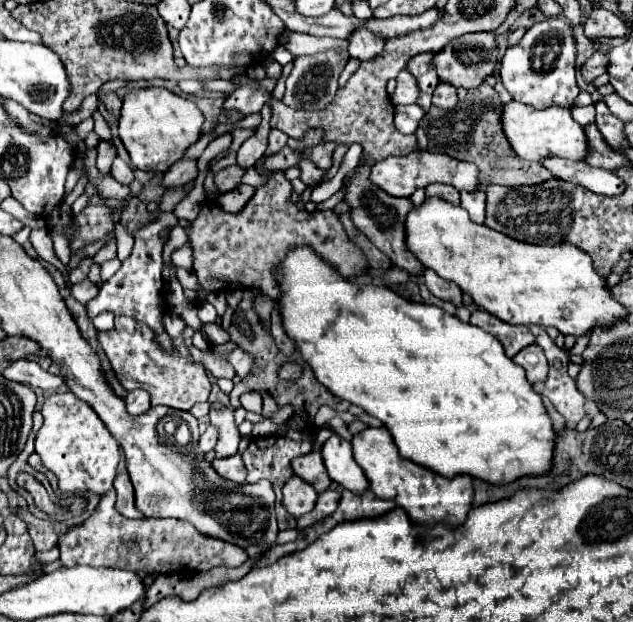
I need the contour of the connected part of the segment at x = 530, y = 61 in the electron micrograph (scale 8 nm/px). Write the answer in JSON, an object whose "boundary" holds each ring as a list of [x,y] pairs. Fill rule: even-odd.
{"boundary":[[[548,17],[548,19],[532,25],[526,31],[526,35],[516,45],[508,47],[508,51],[504,53],[502,65],[500,65],[500,79],[502,79],[504,87],[508,89],[508,93],[512,95],[514,101],[534,105],[536,109],[546,109],[546,107],[552,107],[552,105],[572,107],[572,101],[580,93],[580,89],[576,85],[576,39],[574,39],[572,27],[558,17]],[[544,33],[562,35],[560,55],[556,57],[556,61],[552,65],[536,67],[534,65],[534,57],[536,57],[534,47],[544,37]]]}

